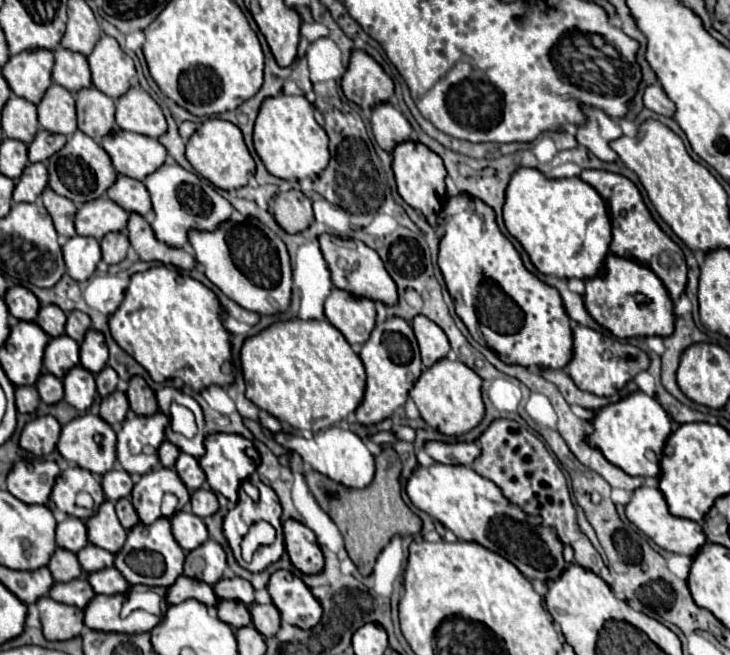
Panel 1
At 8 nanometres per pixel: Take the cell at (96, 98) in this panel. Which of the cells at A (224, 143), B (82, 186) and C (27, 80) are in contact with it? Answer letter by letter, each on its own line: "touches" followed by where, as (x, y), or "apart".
A: apart
B: touches (88, 135)
C: apart

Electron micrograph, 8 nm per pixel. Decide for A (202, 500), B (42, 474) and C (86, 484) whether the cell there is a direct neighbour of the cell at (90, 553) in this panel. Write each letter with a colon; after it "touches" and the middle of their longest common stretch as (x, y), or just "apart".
A: apart
B: apart
C: apart

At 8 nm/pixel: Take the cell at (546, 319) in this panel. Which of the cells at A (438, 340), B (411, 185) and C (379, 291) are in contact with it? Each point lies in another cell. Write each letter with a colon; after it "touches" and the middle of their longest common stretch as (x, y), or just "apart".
A: apart
B: touches (442, 204)
C: apart

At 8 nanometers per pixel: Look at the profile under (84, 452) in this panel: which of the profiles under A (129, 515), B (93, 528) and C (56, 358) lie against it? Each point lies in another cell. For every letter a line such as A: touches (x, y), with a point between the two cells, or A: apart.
A: apart
B: apart
C: apart

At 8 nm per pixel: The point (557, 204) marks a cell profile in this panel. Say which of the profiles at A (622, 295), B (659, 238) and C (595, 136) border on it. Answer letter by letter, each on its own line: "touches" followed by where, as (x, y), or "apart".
A: touches (600, 268)
B: touches (606, 207)
C: apart

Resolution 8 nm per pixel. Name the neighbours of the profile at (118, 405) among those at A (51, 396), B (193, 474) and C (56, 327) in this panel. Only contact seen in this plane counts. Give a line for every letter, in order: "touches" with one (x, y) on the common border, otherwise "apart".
A: apart
B: apart
C: apart

